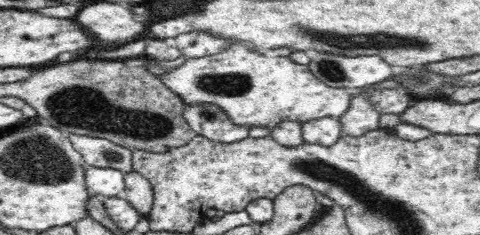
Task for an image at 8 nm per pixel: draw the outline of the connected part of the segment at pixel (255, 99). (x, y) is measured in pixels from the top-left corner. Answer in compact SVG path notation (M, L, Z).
M238 46L238 48L232 48L232 50L226 50L226 52L222 52L220 50L220 54L210 54L208 56L196 56L194 58L190 57L184 59L183 63L179 66L175 66L175 68L169 65L166 69L164 74L160 74L158 76L162 83L166 85L172 92L175 92L184 102L185 105L216 105L218 109L222 109L226 116L232 121L232 123L236 125L242 125L244 127L266 127L271 130L274 127L277 127L282 121L294 121L297 123L302 124L303 122L310 122L311 120L316 120L319 118L326 118L326 117L334 117L339 119L347 110L353 97L350 92L348 92L348 88L333 88L324 84L320 79L316 78L308 68L308 65L302 64L295 64L294 62L290 61L288 57L280 57L275 56L273 54L269 54L268 56L262 56L262 54L258 54L258 52L248 52L246 50L246 46Z

